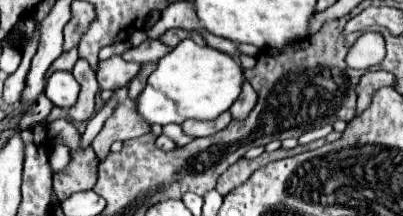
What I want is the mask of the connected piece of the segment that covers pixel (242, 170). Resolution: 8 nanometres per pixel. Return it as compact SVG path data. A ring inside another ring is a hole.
M332 131L332 133L328 135L328 139L318 139L318 141L308 143L308 145L298 145L298 147L294 147L294 149L290 149L290 151L286 151L286 149L278 149L278 151L272 151L272 153L264 151L264 153L262 153L260 157L256 157L256 159L244 159L244 157L242 157L242 159L238 159L234 165L230 165L230 167L220 175L218 185L216 185L216 191L232 191L232 189L236 189L238 185L246 183L246 181L250 179L250 175L252 175L256 169L268 165L270 161L294 157L294 155L304 153L304 151L308 151L308 149L322 147L326 141L336 141L338 137L340 137L340 133Z

